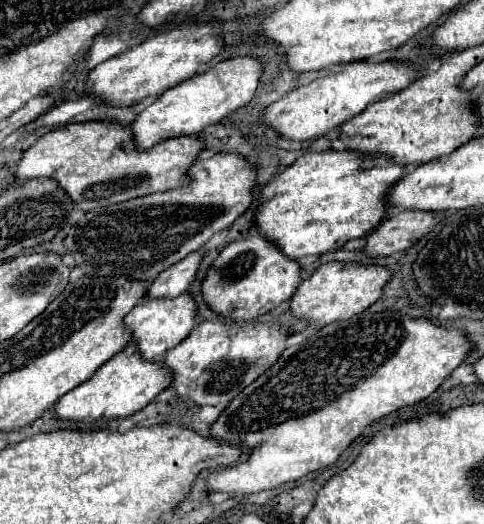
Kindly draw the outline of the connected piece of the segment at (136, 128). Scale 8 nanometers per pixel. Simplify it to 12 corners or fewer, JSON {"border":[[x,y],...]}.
{"border":[[236,56],[166,90],[136,148],[200,134],[254,98],[264,62]]}

